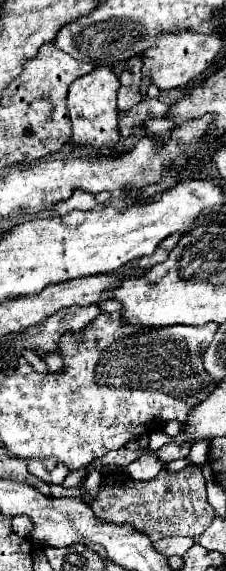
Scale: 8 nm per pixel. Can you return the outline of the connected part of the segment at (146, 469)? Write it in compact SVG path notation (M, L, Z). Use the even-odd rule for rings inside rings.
M148 450L138 460L134 460L130 466L126 466L124 472L134 480L152 480L164 466L166 466L166 462L162 462L156 456L156 452Z

